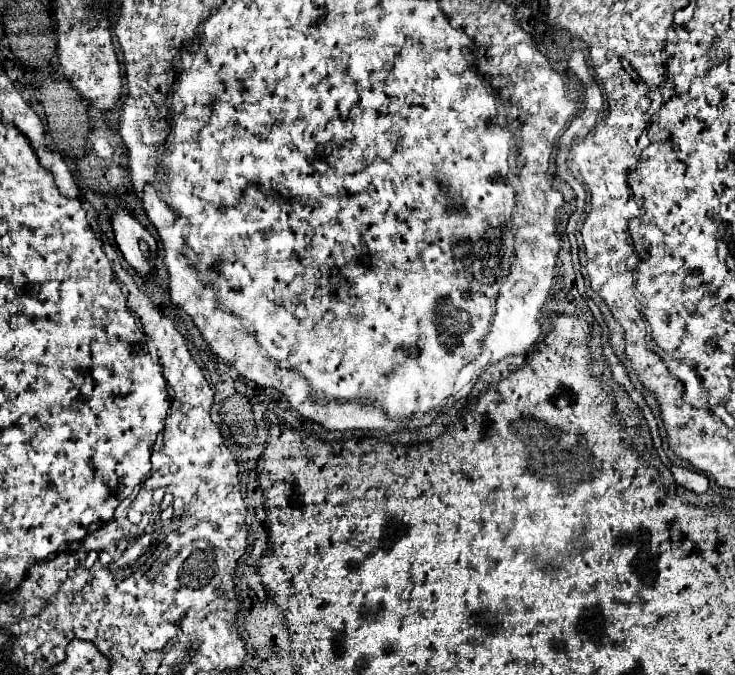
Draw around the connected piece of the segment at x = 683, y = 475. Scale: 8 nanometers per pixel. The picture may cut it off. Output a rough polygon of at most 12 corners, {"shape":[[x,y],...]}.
{"shape":[[669,466],[677,486],[695,494],[709,490],[705,474]]}

